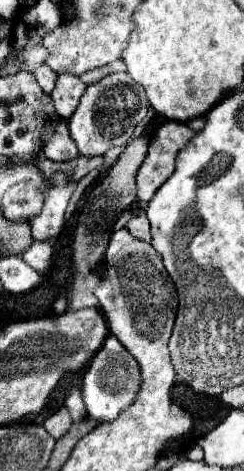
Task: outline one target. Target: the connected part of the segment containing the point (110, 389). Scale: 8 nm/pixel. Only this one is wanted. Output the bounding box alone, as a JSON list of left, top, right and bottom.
[82,335,140,421]

